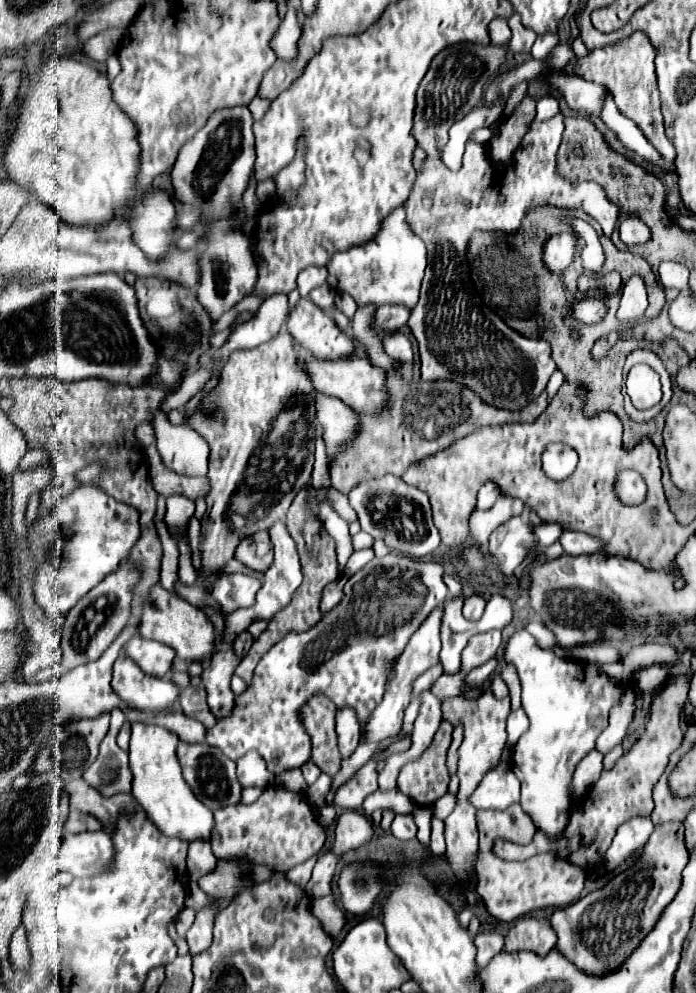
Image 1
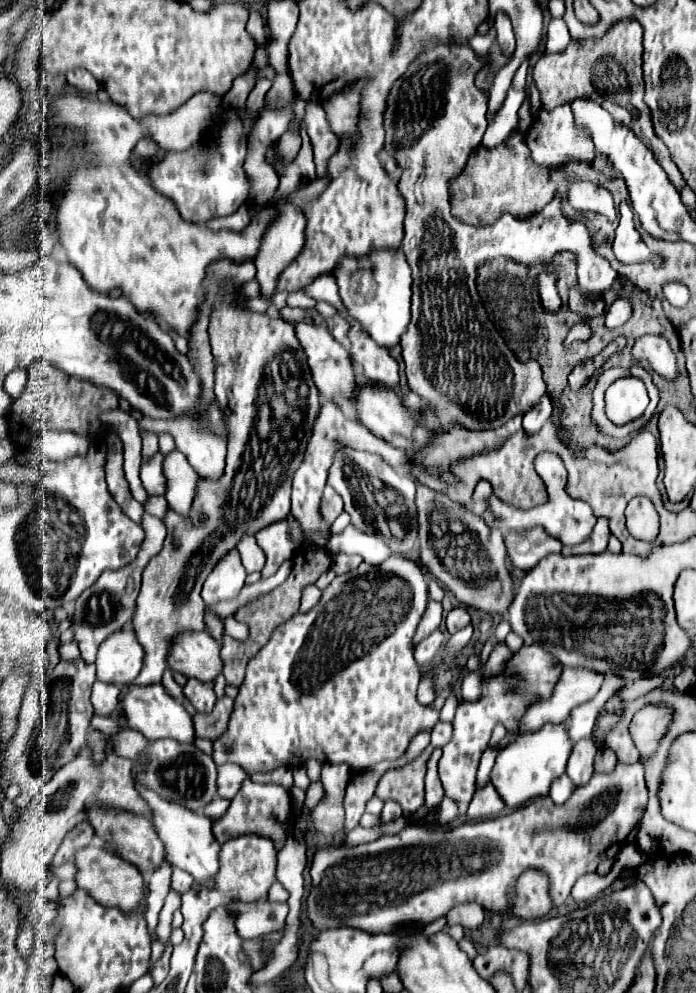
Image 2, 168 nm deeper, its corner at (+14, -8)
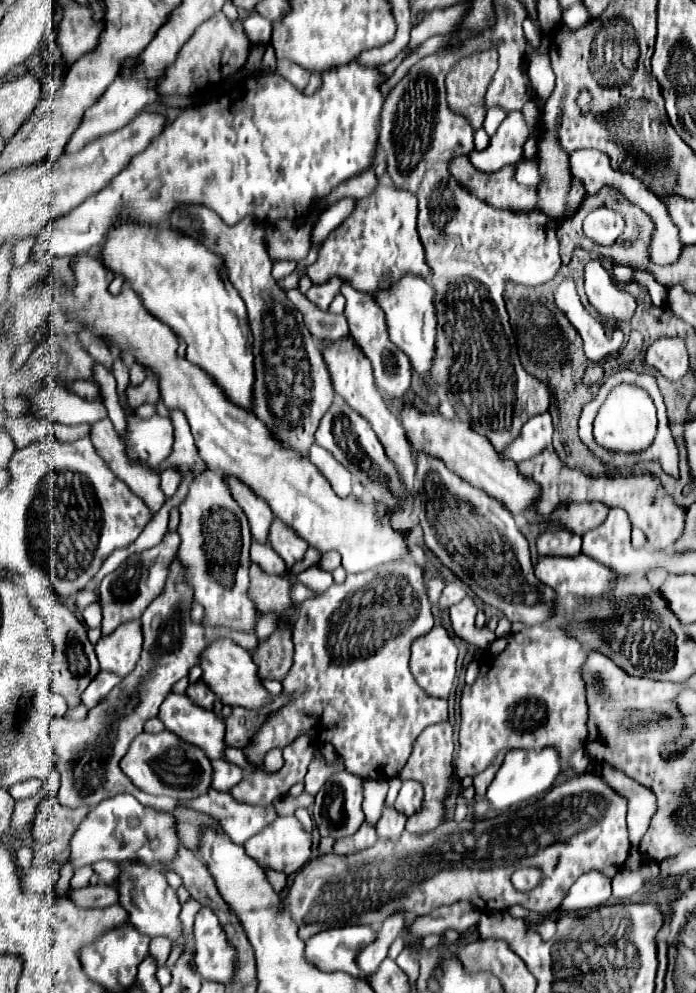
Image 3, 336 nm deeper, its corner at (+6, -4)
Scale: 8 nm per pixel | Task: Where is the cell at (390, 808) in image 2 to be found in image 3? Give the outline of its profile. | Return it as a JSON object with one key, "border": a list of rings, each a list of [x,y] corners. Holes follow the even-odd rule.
{"border":[[[411,779],[405,781],[397,795],[395,809],[409,817],[421,809],[421,803],[423,803],[423,785],[419,785],[419,781],[411,781]]]}

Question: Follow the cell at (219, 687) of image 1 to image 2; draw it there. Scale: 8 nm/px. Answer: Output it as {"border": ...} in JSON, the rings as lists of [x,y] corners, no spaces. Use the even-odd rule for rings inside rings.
{"border":[[[189,679],[187,685],[183,687],[183,695],[187,695],[187,699],[191,701],[191,705],[195,707],[197,713],[211,713],[213,705],[217,701],[215,691],[213,691],[213,683],[209,683],[209,681]],[[189,693],[191,693],[191,697],[189,697]]]}

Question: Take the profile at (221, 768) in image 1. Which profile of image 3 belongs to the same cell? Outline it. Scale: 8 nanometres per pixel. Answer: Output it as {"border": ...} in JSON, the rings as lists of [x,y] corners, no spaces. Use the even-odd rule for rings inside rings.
{"border":[[[167,729],[161,733],[139,733],[131,743],[129,753],[123,757],[121,769],[141,791],[151,795],[169,795],[173,799],[191,799],[207,793],[213,775],[211,761],[205,753],[195,745],[181,741]]]}

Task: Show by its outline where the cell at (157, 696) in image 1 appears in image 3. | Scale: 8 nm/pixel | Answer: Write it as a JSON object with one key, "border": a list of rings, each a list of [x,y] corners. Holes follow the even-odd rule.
{"border":[[[169,693],[161,705],[165,729],[177,733],[183,741],[197,745],[209,759],[221,759],[225,751],[225,721],[221,715],[193,705],[189,697]]]}

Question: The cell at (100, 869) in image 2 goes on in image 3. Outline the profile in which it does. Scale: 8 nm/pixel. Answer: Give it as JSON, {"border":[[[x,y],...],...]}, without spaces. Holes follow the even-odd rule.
{"border":[[[121,863],[121,867],[123,871],[115,887],[119,891],[119,903],[125,905],[125,909],[129,911],[129,921],[137,927],[137,931],[149,937],[167,937],[175,945],[185,935],[179,919],[181,903],[177,899],[175,889],[167,885],[163,871],[157,873],[157,869],[141,869],[141,865],[125,865],[125,863]]]}

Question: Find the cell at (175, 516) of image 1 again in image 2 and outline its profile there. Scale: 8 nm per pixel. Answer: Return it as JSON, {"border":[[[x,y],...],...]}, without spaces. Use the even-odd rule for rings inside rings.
{"border":[[[157,453],[151,463],[141,465],[141,481],[143,481],[147,495],[151,495],[151,497],[159,497],[159,495],[167,493],[167,479],[163,475],[161,461],[163,461],[163,457]]]}

